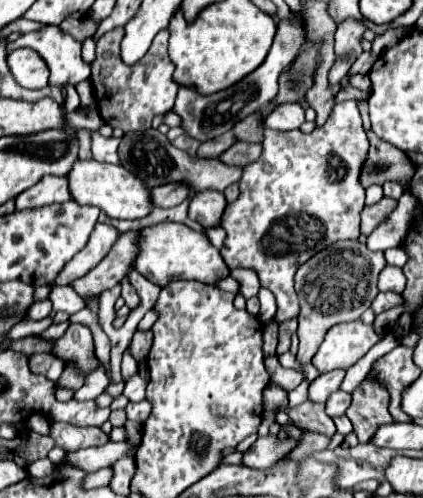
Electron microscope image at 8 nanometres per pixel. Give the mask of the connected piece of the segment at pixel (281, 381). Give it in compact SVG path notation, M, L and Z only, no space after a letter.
M271 356L265 360L265 366L267 366L267 372L271 374L271 380L273 384L277 386L283 386L283 388L297 388L301 382L303 382L303 372L301 370L289 370L289 368L283 368L279 362L277 362L277 356Z

